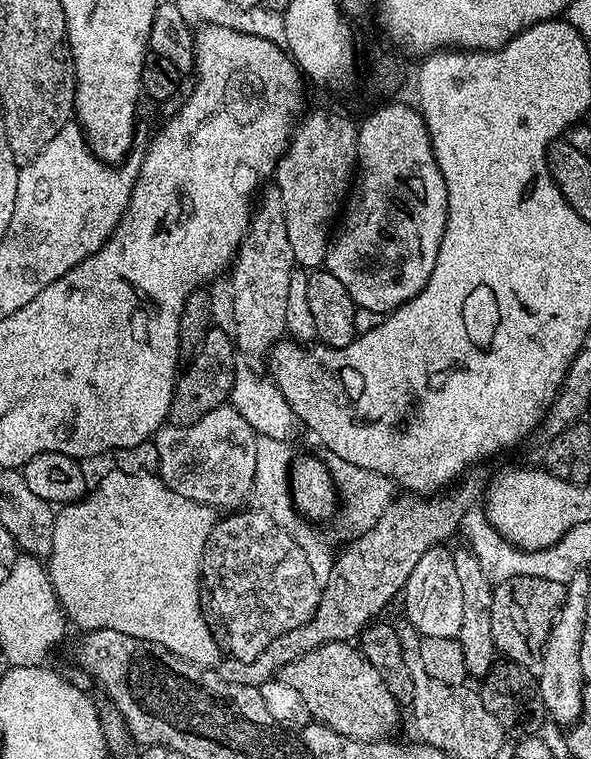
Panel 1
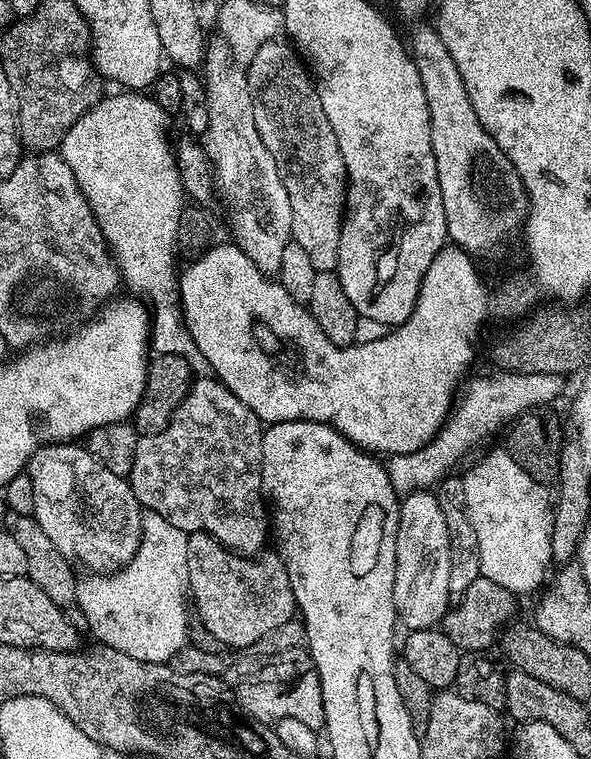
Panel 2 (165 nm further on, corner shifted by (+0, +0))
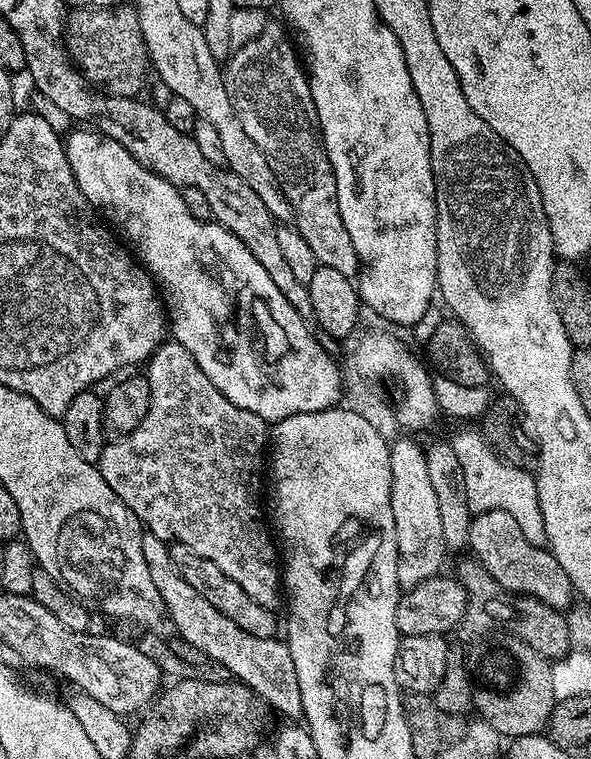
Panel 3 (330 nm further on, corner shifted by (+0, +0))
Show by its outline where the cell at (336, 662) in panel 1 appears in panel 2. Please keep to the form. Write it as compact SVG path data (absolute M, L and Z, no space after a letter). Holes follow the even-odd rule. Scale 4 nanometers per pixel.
M303 647L291 648L282 654L241 659L224 673L222 679L232 689L236 703L253 720L275 722L282 718L298 718L306 726L320 730L324 726L324 707L320 675L311 656Z

